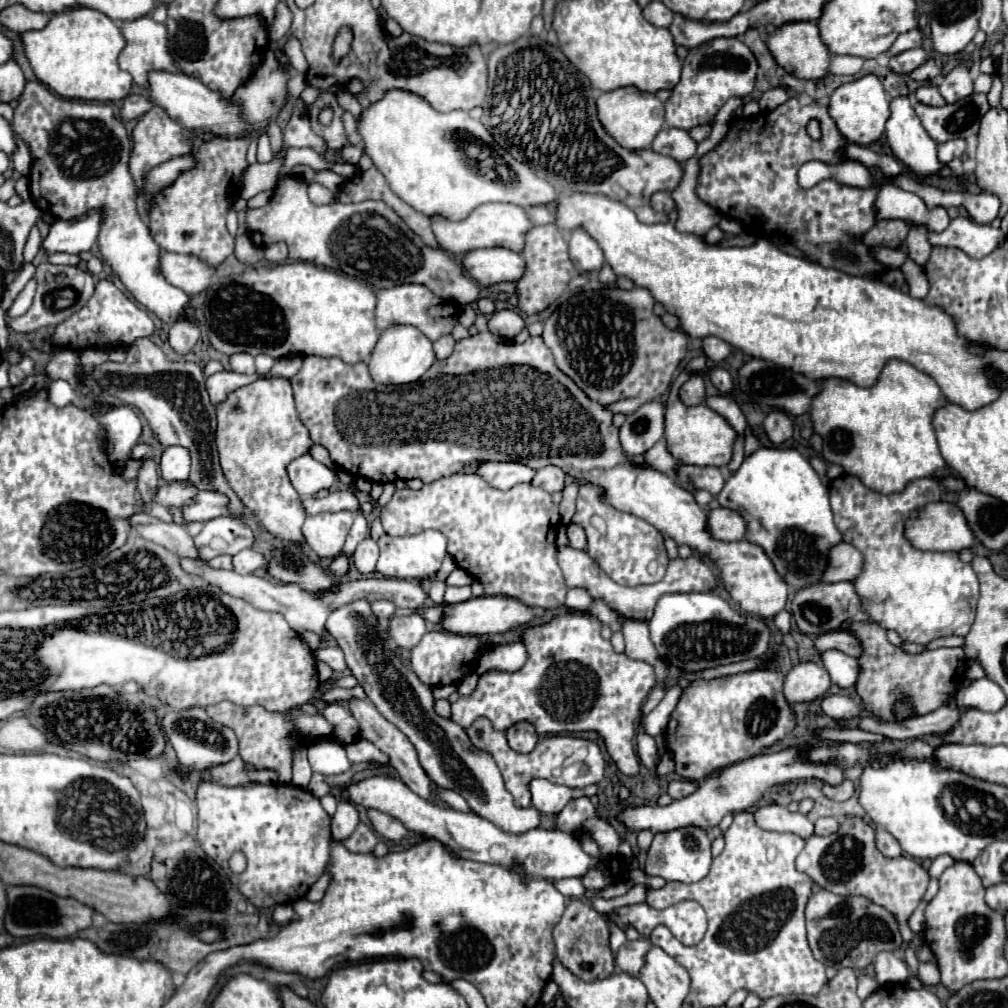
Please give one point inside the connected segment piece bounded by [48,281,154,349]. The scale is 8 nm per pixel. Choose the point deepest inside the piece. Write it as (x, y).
(109, 318)

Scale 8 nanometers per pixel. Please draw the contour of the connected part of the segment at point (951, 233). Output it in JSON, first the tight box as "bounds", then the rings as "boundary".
{"bounds":[930,217,1004,257],"boundary":[[[956,217],[942,233],[930,231],[930,243],[940,247],[958,247],[970,257],[986,257],[990,255],[1000,241],[1004,239],[1002,229],[994,229],[992,225],[980,225],[970,217]]]}

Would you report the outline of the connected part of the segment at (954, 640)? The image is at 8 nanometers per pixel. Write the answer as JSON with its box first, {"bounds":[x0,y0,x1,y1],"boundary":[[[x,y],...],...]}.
{"bounds":[928,637,964,649],"boundary":[[[942,637],[942,639],[932,641],[928,647],[930,649],[938,649],[938,647],[960,647],[960,645],[964,645],[962,641],[964,641],[962,637]]]}

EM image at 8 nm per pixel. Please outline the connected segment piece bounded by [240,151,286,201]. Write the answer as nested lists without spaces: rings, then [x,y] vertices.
[[[282,151],[278,157],[274,157],[270,163],[252,163],[248,165],[248,169],[244,169],[244,185],[240,191],[242,199],[250,199],[262,191],[270,191],[276,185],[276,179],[280,177],[280,167],[284,161],[284,153]]]

